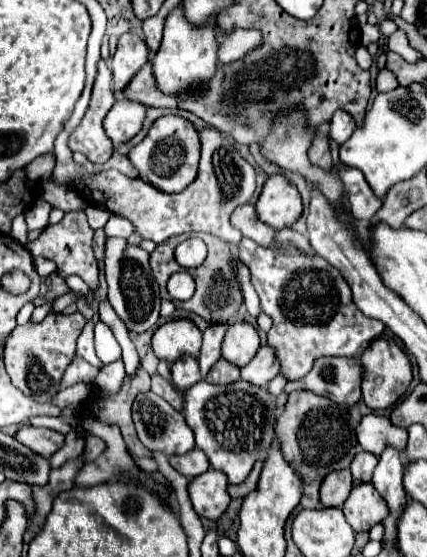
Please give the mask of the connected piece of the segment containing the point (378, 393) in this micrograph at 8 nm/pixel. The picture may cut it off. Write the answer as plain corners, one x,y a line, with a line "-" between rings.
381,335
369,343
369,347
361,353
361,367
363,367
363,401
371,409
389,409
395,405
407,391
411,383
411,363
401,347
395,343
393,337

